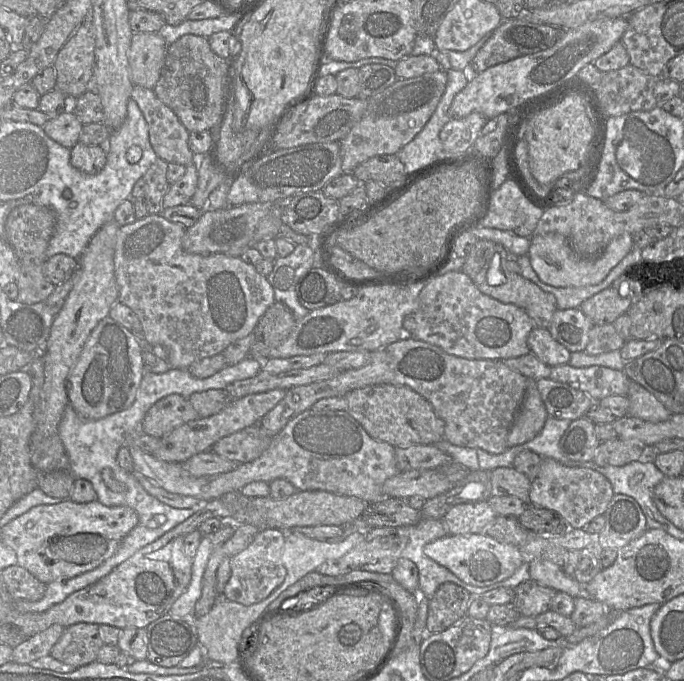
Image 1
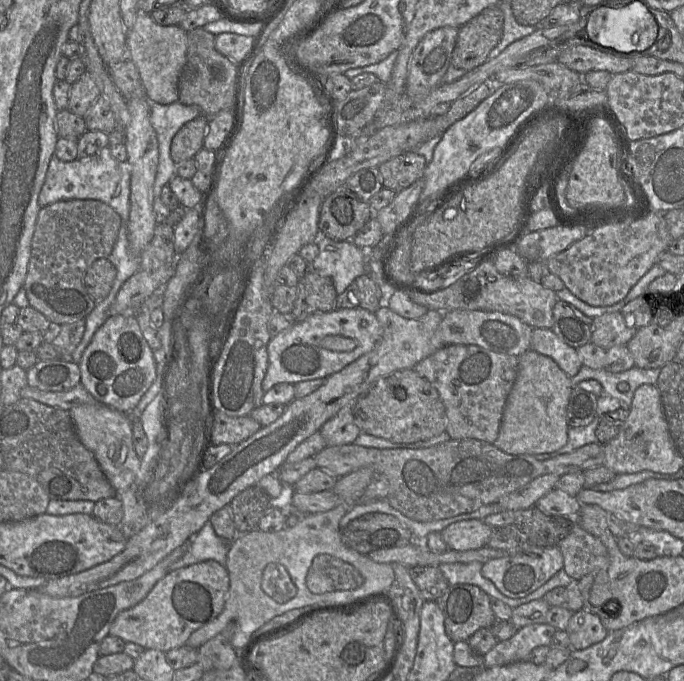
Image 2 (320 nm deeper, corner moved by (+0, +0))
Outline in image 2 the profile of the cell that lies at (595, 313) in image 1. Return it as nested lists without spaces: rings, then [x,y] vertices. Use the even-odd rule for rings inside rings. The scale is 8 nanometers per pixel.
[[[620,312],[606,313],[593,318],[591,342],[605,350],[627,345],[636,330],[626,325]]]

